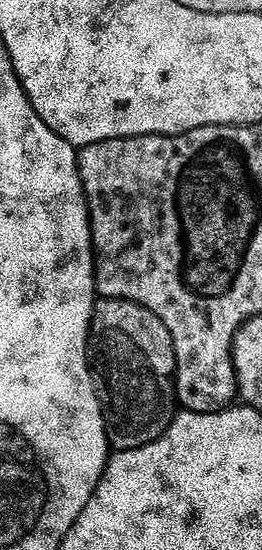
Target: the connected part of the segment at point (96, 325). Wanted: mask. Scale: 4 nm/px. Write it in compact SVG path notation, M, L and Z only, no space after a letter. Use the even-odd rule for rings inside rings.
M99 298L90 322L88 362L111 448L115 452L131 451L155 443L176 414L174 377L178 362L172 333L164 321L139 303Z

